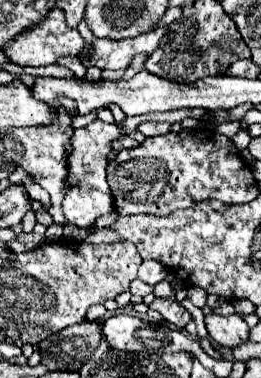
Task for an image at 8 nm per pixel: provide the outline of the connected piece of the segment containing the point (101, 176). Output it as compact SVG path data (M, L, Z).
M95 119L87 127L75 129L75 133L71 137L73 153L67 159L67 179L65 179L71 189L65 191L65 197L61 203L63 213L69 219L69 223L73 223L77 227L89 227L97 217L115 213L113 203L111 203L111 189L105 179L105 169L107 169L107 153L113 151L109 145L119 137L121 137L119 125L115 125L115 123L109 125L99 119Z

